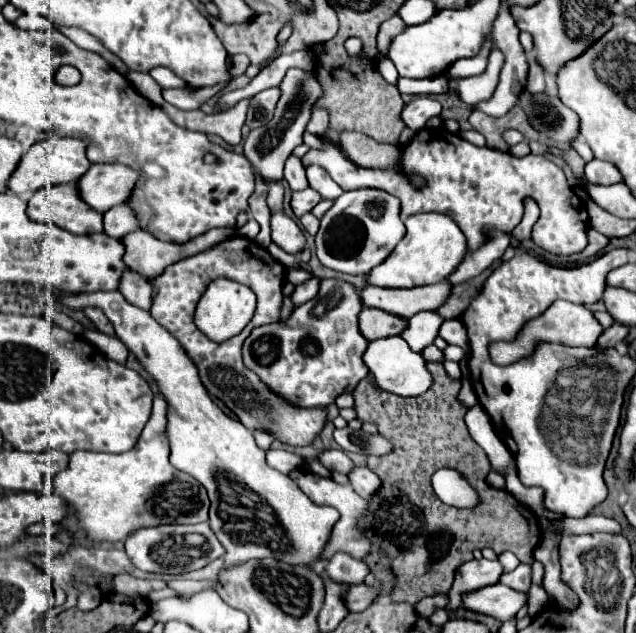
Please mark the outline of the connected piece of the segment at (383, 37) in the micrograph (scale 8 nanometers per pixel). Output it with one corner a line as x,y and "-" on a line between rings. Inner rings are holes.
392,16
390,20
386,20
386,22
380,26
380,32
378,32
378,52
388,52
390,40
392,40
394,36
398,36
404,28
406,28
406,24
402,22
400,16

